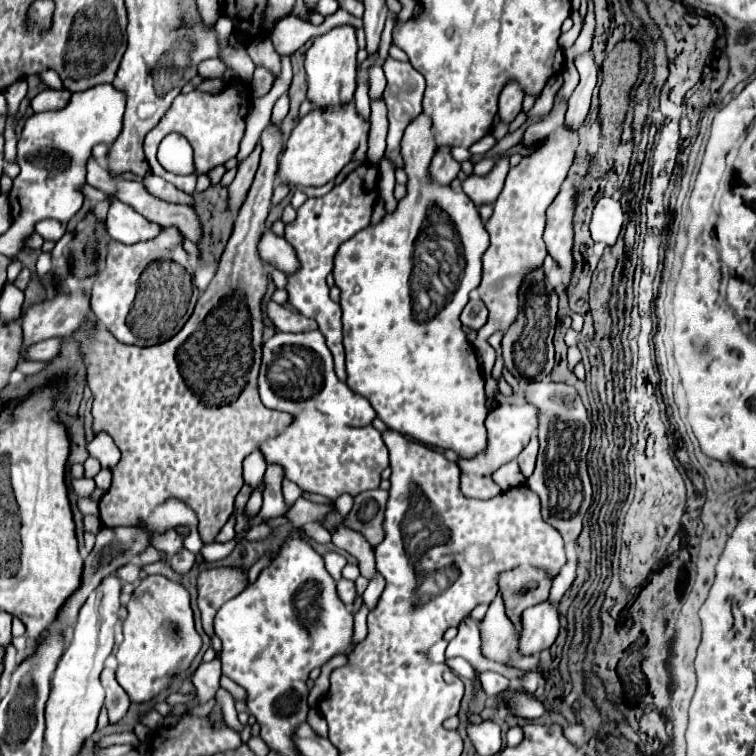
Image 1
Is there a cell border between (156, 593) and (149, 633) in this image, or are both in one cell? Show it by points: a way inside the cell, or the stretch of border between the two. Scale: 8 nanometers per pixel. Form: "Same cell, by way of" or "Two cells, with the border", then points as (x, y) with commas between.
Same cell, by way of (154, 625)

